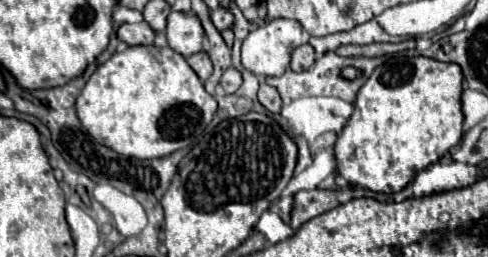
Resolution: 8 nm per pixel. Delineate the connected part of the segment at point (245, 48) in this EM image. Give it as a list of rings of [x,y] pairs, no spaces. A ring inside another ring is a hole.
[[[271,20],[265,26],[253,30],[241,46],[241,64],[255,76],[281,76],[291,60],[291,52],[303,44],[303,28],[297,20]]]

